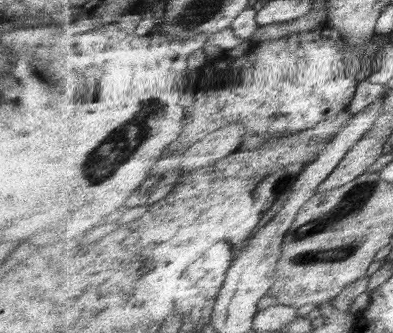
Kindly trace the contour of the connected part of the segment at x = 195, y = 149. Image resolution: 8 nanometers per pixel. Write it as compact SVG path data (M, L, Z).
M230 123L220 131L210 132L208 137L204 137L188 151L188 171L202 169L212 161L224 159L230 153L238 151L242 145L242 137L249 134L242 123Z

